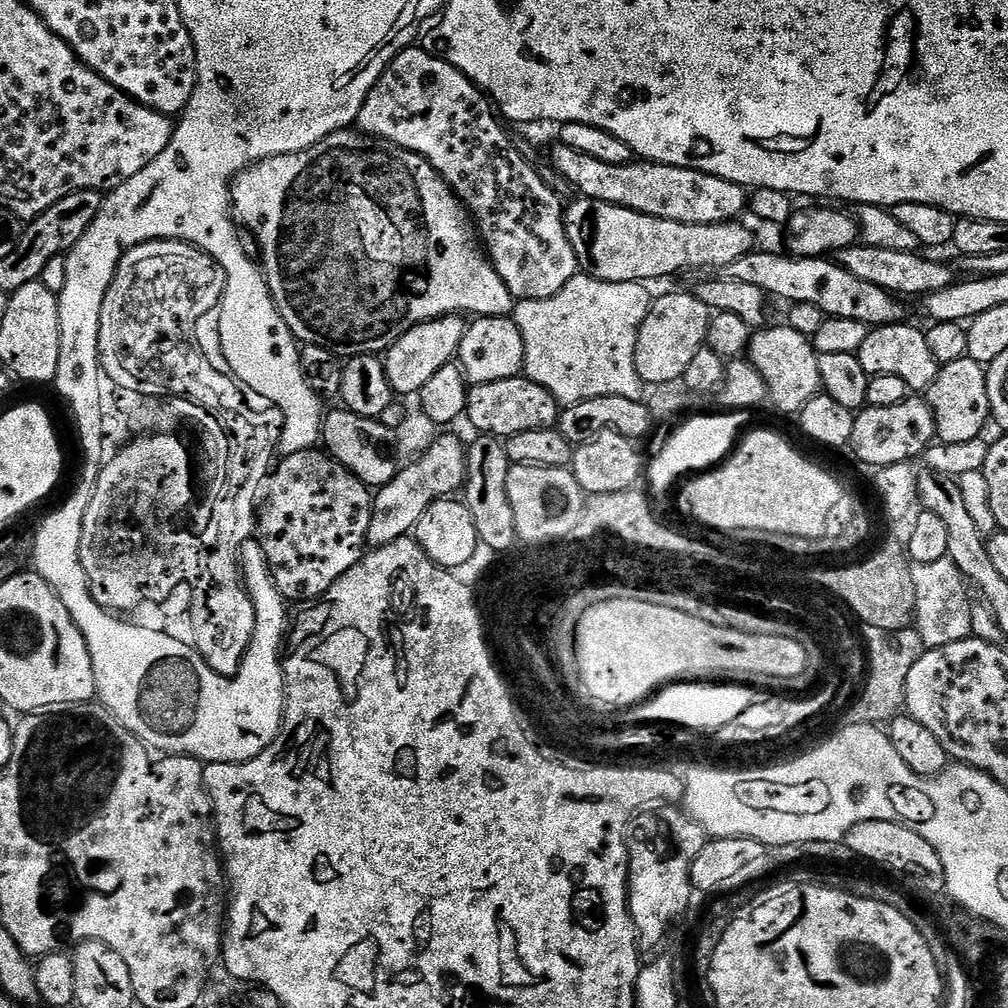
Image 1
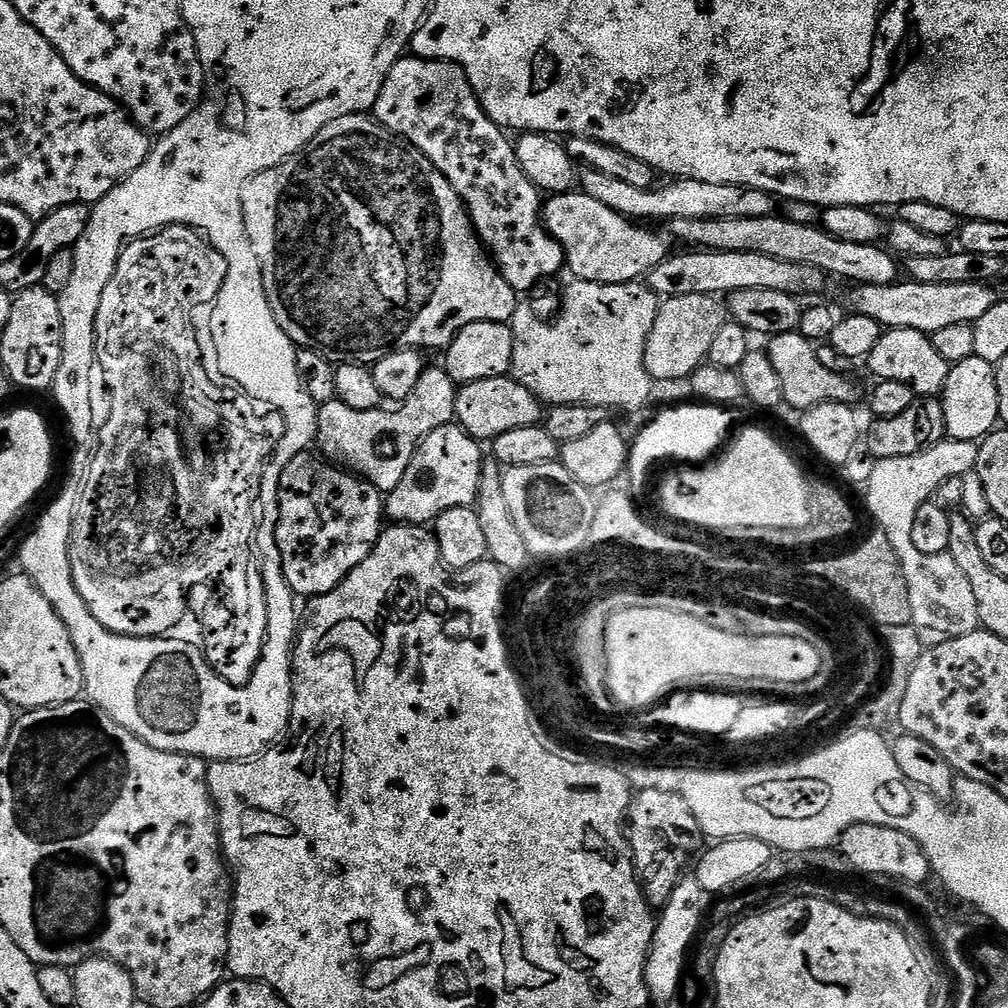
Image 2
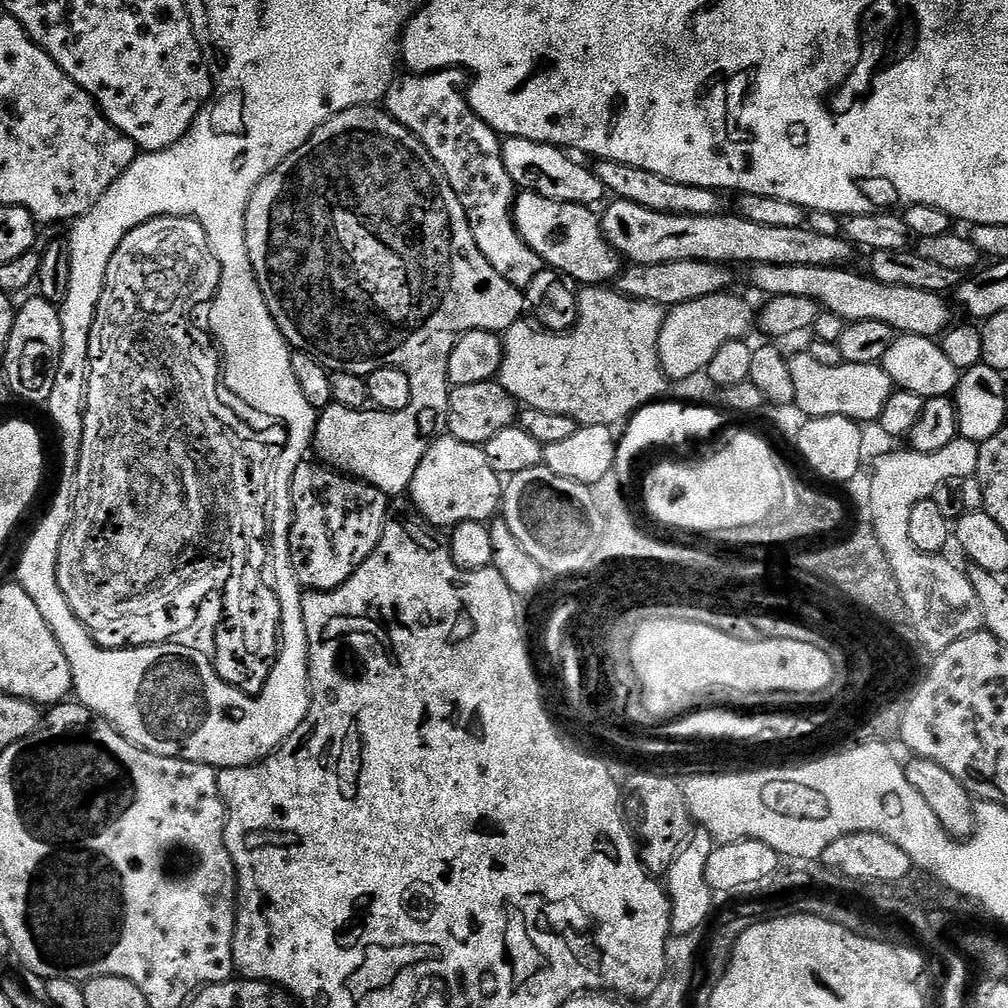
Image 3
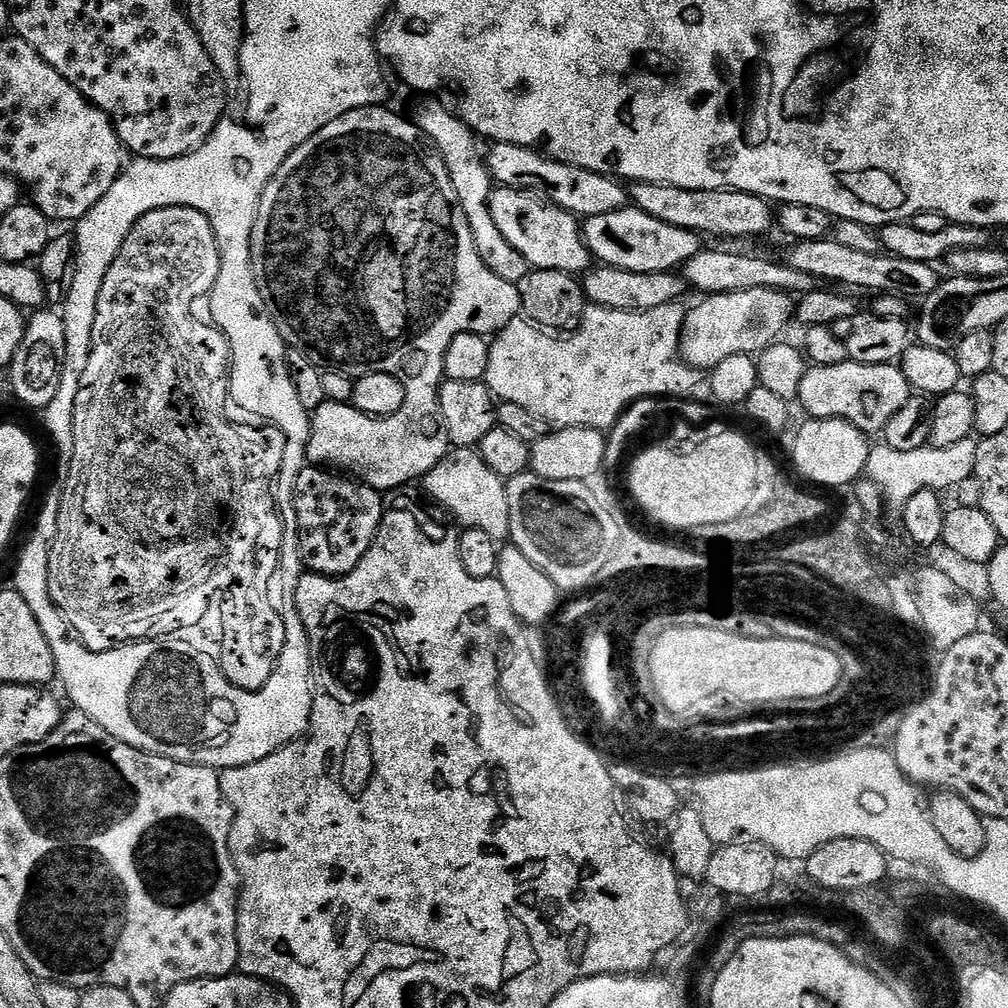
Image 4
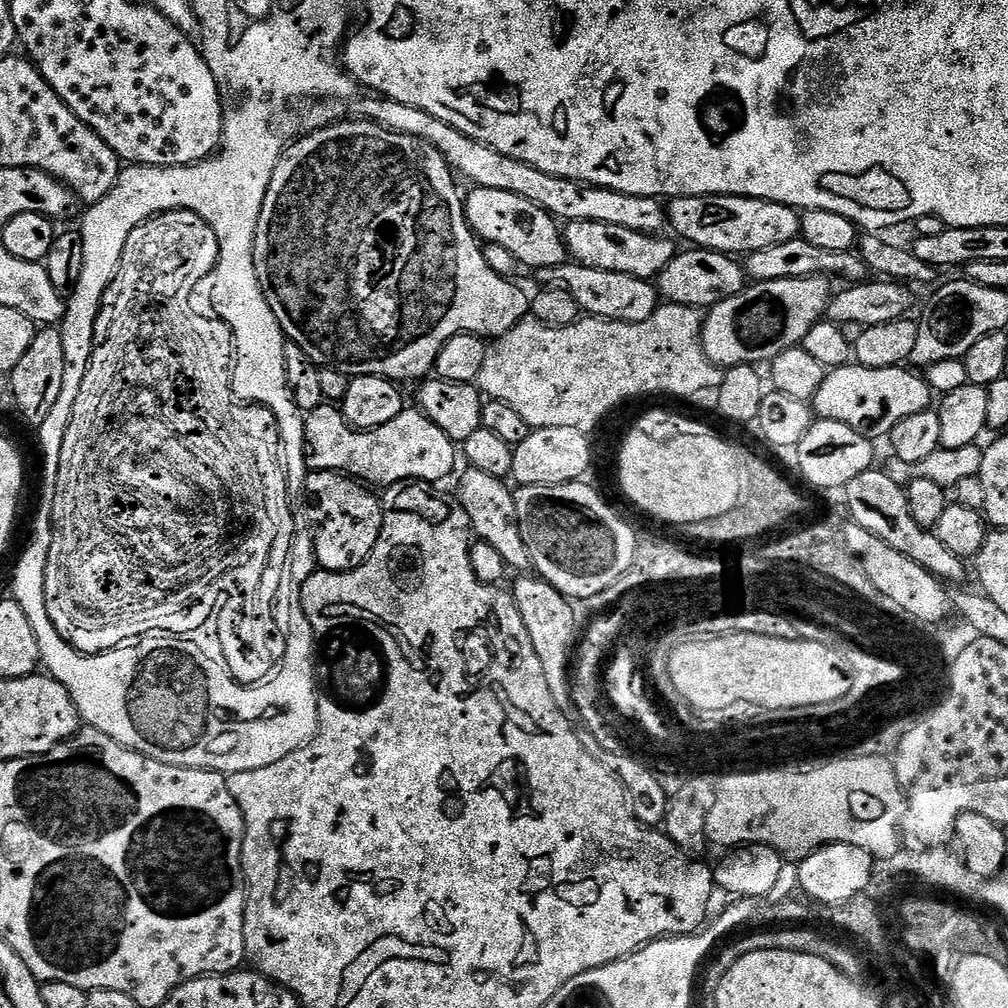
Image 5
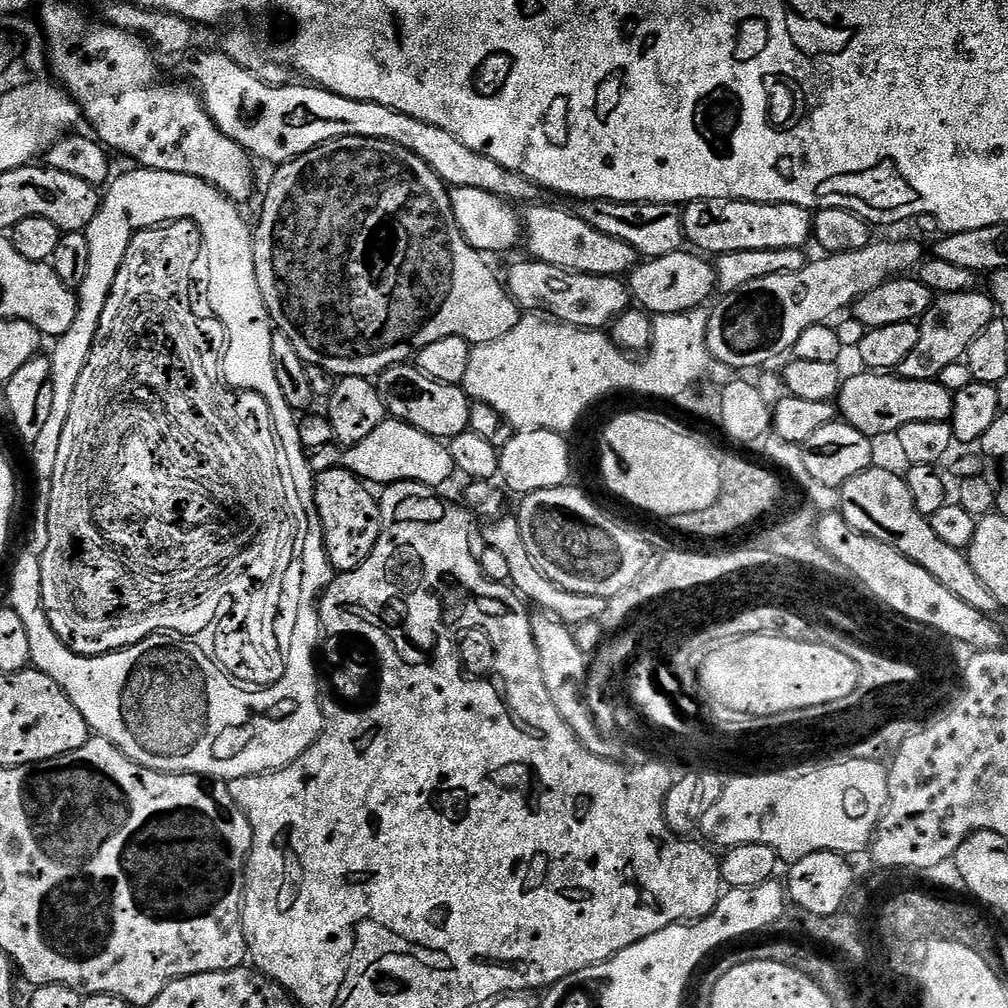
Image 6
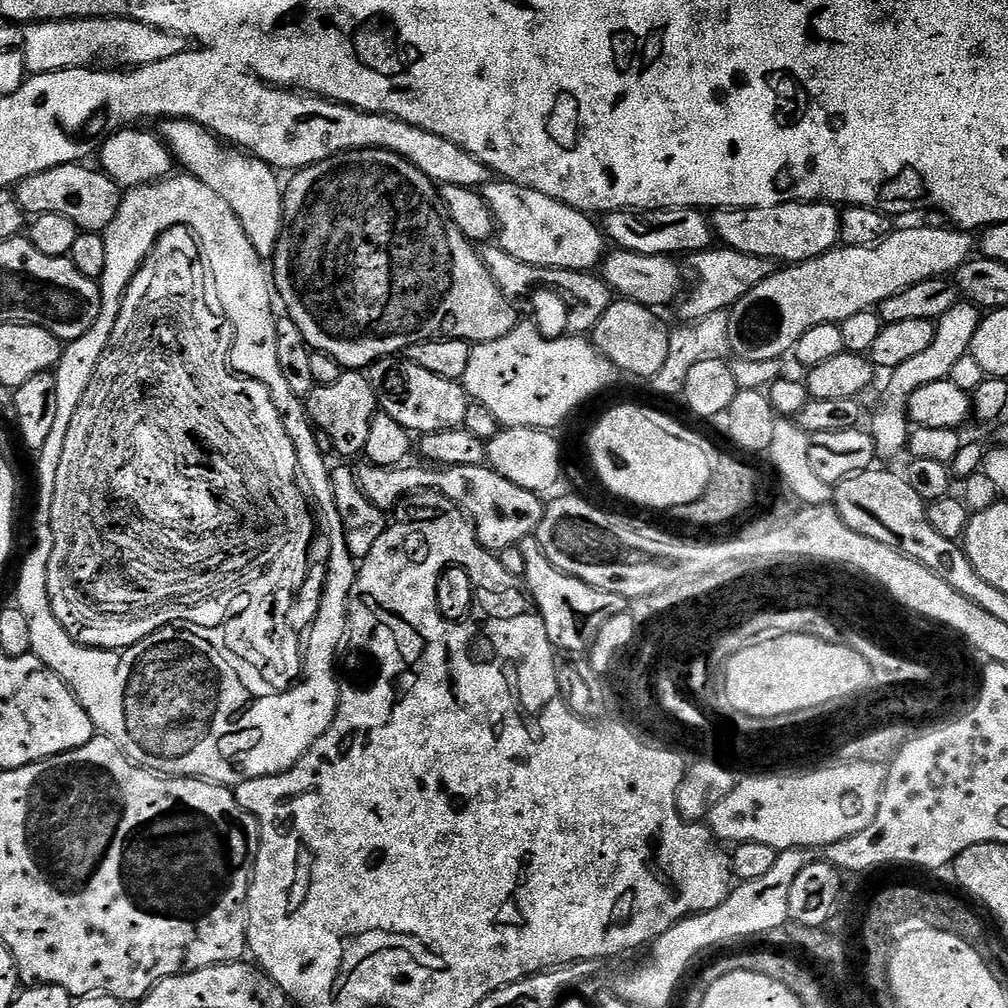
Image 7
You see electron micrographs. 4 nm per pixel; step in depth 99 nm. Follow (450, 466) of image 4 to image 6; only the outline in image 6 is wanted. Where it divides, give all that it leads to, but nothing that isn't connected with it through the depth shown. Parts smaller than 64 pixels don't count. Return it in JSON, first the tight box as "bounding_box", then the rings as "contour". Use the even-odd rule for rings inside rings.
{"bounding_box":[483,514,607,626],"contour":[[[508,514],[503,518],[497,518],[491,521],[487,527],[488,529],[484,532],[485,541],[483,543],[487,547],[498,550],[498,553],[506,558],[511,587],[525,601],[531,602],[533,600],[537,609],[552,612],[562,623],[569,626],[584,624],[587,620],[597,618],[602,614],[602,610],[607,609],[605,597],[583,596],[562,590],[554,582],[550,582],[550,578],[546,578],[546,574],[542,574],[542,570],[538,570],[534,558],[530,558],[530,550],[526,550],[526,542],[522,542],[520,521],[515,515]]]}

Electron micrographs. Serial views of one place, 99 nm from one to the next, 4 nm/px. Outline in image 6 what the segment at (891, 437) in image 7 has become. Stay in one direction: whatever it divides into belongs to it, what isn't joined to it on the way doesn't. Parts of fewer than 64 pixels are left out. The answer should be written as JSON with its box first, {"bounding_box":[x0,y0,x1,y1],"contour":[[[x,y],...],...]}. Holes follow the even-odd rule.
{"bounding_box":[899,291,998,380],"contour":[[[980,291],[946,294],[933,299],[930,310],[926,310],[926,314],[918,322],[920,325],[918,343],[914,345],[914,350],[910,350],[910,358],[906,358],[906,362],[900,364],[899,375],[905,376],[907,380],[934,380],[940,377],[942,370],[946,370],[946,366],[963,361],[967,357],[970,342],[974,342],[974,338],[978,338],[978,334],[982,330],[986,330],[986,326],[990,326],[990,322],[997,319],[998,316],[995,300],[987,291]]]}

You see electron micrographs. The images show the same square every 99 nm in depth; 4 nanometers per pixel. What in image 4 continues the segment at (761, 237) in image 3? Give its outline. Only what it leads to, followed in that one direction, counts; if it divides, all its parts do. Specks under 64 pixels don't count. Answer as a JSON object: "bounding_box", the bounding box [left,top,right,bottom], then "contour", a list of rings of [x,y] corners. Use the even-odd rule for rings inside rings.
{"bounding_box":[582,206,702,274],"contour":[[[635,206],[589,216],[583,221],[582,231],[588,251],[600,264],[634,270],[640,274],[671,272],[702,251],[702,237],[699,232],[684,230],[682,226],[670,226],[670,222],[658,222],[658,218],[650,218],[650,214]]]}

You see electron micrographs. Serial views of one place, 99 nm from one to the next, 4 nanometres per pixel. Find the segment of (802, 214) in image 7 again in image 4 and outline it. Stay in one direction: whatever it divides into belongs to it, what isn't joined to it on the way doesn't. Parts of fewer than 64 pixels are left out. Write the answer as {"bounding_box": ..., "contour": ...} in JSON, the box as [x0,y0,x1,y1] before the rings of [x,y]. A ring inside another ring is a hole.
{"bounding_box":[630,180,774,240],"contour":[[[638,180],[631,185],[630,200],[635,208],[650,214],[650,218],[658,218],[658,222],[670,222],[670,226],[682,226],[684,230],[694,230],[704,238],[729,236],[732,240],[740,240],[743,236],[764,236],[774,228],[773,205],[749,192],[734,192],[726,188],[682,190],[678,186]]]}

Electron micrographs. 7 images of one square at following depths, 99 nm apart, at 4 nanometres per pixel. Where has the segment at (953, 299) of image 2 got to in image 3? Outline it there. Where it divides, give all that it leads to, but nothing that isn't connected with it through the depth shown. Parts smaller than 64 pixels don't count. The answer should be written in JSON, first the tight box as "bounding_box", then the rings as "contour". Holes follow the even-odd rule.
{"bounding_box":[751,264,953,338],"contour":[[[758,264],[751,269],[752,284],[765,297],[785,296],[786,298],[810,298],[819,304],[823,311],[838,314],[847,323],[854,322],[886,322],[898,334],[906,336],[931,336],[939,338],[948,331],[952,320],[953,305],[947,304],[945,297],[939,292],[930,290],[910,290],[910,286],[886,286],[872,279],[871,275],[859,276],[848,266],[827,268],[826,266],[778,266],[777,264]]]}

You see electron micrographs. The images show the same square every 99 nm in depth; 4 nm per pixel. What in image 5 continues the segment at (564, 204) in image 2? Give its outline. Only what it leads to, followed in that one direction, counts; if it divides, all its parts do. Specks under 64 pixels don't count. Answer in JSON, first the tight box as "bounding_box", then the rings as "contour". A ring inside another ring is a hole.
{"bounding_box":[464,187,569,270],"contour":[[[473,187],[471,191],[464,200],[464,216],[484,244],[497,244],[502,250],[510,250],[516,261],[533,270],[558,268],[569,259],[561,225],[542,206],[510,194],[510,190]]]}

